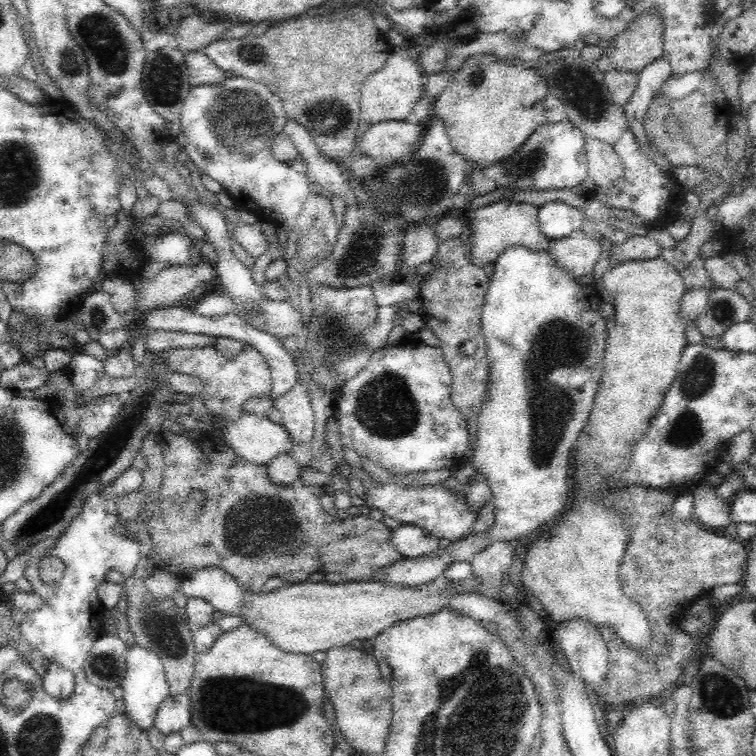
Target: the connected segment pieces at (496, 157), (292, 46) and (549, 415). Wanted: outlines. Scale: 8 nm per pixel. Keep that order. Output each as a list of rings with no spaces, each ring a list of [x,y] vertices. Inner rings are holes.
[[[482,54],[468,58],[453,74],[452,80],[433,101],[432,114],[441,122],[450,137],[454,150],[470,163],[485,167],[506,159],[515,153],[531,134],[545,124],[547,108],[544,100],[548,96],[548,85],[534,67],[500,62],[492,54]]]
[[[356,6],[340,20],[300,16],[275,24],[269,23],[269,29],[263,36],[247,34],[232,40],[216,40],[203,50],[224,72],[230,70],[235,76],[265,84],[271,91],[277,92],[284,103],[288,119],[304,126],[323,156],[332,160],[346,159],[355,149],[360,124],[360,86],[364,84],[366,76],[384,68],[393,46],[387,41],[386,34],[374,24],[368,8]]]
[[[507,248],[506,251],[500,254],[500,258],[494,262],[494,273],[492,275],[488,290],[485,294],[484,306],[481,312],[482,332],[484,333],[484,342],[486,345],[486,357],[488,357],[488,392],[484,396],[482,408],[478,414],[478,430],[477,441],[474,448],[469,452],[466,458],[466,463],[469,463],[476,472],[480,472],[485,480],[490,484],[493,495],[493,503],[495,504],[495,522],[489,529],[488,533],[476,535],[470,532],[462,539],[451,542],[445,548],[437,547],[432,554],[419,556],[418,558],[402,558],[392,566],[385,568],[383,573],[377,578],[378,581],[385,580],[392,584],[407,584],[408,586],[420,586],[420,584],[428,584],[433,582],[435,578],[442,575],[452,563],[470,560],[477,552],[484,550],[486,546],[496,541],[513,540],[521,536],[530,535],[532,532],[538,531],[545,524],[558,518],[560,512],[564,510],[566,502],[568,502],[568,492],[571,480],[572,453],[575,448],[578,436],[582,432],[590,411],[592,410],[595,396],[599,388],[600,379],[602,376],[602,360],[604,352],[606,352],[607,334],[610,322],[600,315],[599,305],[606,299],[598,284],[590,286],[582,286],[578,284],[576,277],[573,277],[565,270],[556,264],[553,256],[548,250],[534,252],[527,248]]]

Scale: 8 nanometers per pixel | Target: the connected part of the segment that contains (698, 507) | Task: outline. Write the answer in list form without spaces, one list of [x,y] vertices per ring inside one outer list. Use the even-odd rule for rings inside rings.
[[[702,482],[691,490],[695,501],[693,514],[710,530],[726,529],[731,524],[730,503],[723,501],[716,488]]]

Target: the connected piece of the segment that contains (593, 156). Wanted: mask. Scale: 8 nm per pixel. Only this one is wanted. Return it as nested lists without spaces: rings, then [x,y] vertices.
[[[585,136],[586,156],[588,157],[587,178],[595,188],[610,188],[622,174],[624,165],[620,155],[611,144]]]

